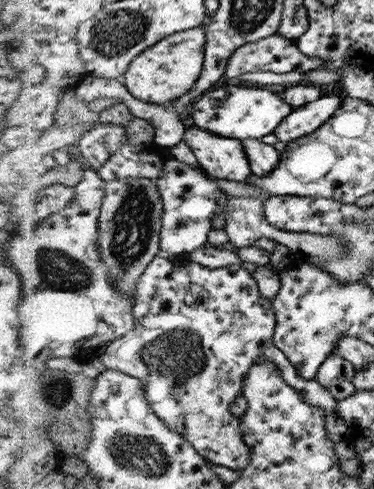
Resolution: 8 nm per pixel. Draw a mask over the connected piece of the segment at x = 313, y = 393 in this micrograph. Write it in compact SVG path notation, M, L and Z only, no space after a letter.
M160 254L140 278L136 300L136 329L112 343L100 358L110 370L122 370L142 379L147 398L159 418L176 433L183 434L212 463L237 471L243 471L252 464L254 450L244 440L242 420L233 411L235 403L244 394L248 373L260 364L260 359L268 359L279 367L284 381L295 387L312 406L328 410L329 415L338 409L338 402L331 391L315 378L308 380L299 375L285 354L273 344L276 326L273 300L260 294L251 266L241 263L212 269L196 262L179 266L173 258Z

